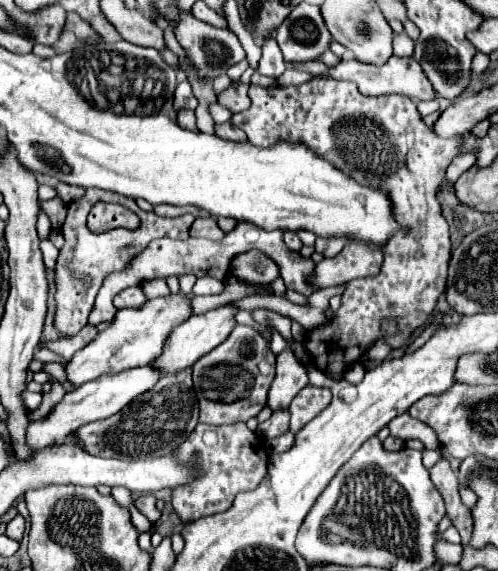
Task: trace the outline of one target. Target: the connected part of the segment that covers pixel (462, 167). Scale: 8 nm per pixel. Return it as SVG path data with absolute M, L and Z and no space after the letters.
M472 154L458 156L458 158L456 158L456 160L452 160L452 164L448 166L448 170L446 170L446 180L454 184L454 182L460 178L460 174L462 174L462 172L466 172L470 166L474 166L474 162L476 162L476 158L474 158Z

